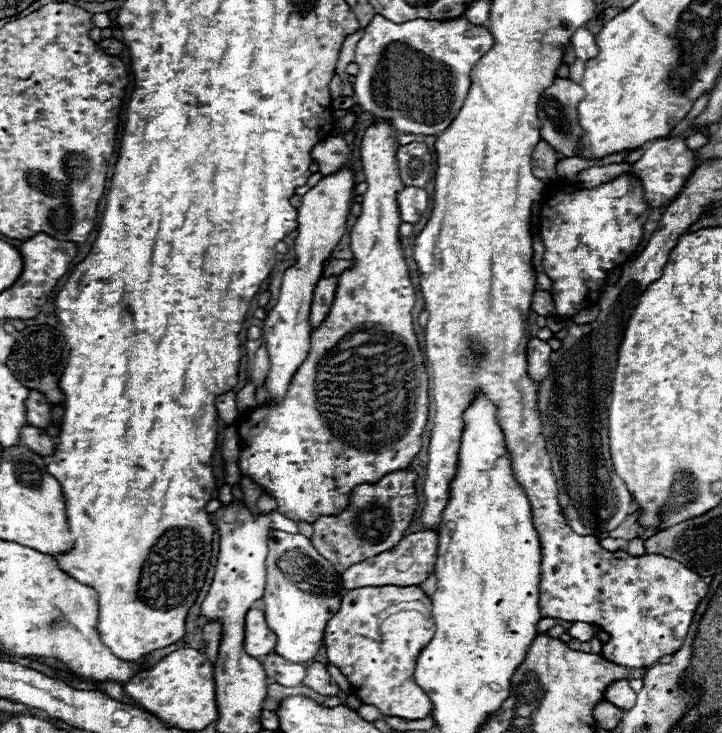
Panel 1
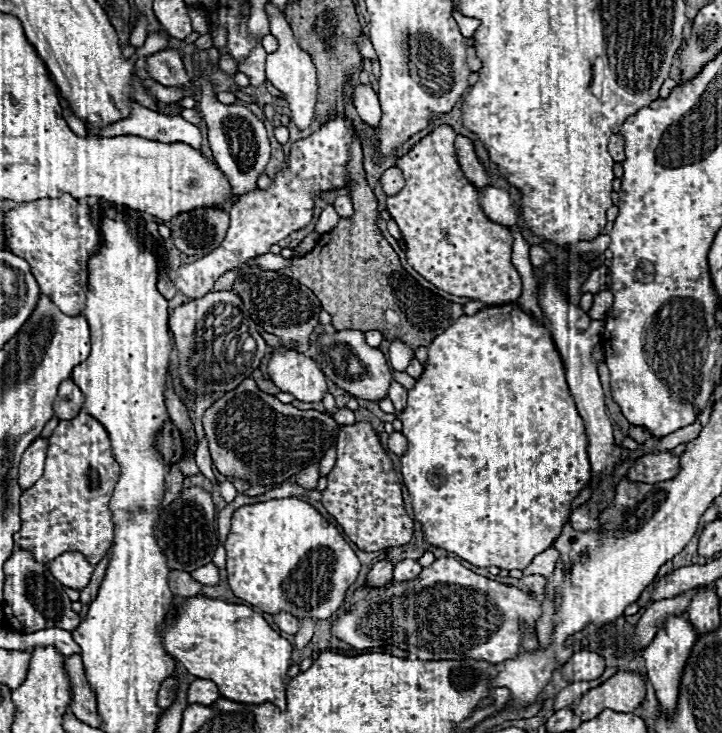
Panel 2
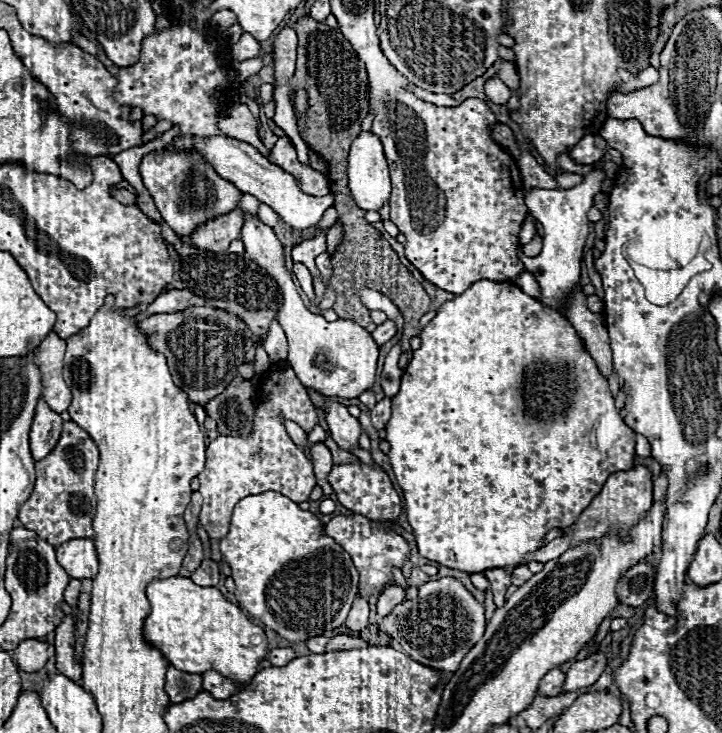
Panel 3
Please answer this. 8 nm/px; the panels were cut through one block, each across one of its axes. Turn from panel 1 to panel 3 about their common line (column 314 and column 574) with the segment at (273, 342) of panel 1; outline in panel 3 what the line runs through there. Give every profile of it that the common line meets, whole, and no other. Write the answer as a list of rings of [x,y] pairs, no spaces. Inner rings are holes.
[[[592,168],[588,174],[582,176],[582,182],[568,188],[568,190],[544,190],[544,188],[534,188],[526,192],[526,206],[528,210],[536,216],[538,222],[542,222],[546,236],[544,240],[544,248],[538,256],[534,258],[526,257],[523,254],[522,247],[519,249],[519,257],[524,262],[526,270],[530,270],[540,288],[542,288],[542,296],[540,302],[554,308],[554,310],[562,310],[562,302],[570,296],[570,290],[578,284],[580,280],[580,262],[582,262],[582,250],[584,250],[584,242],[588,238],[588,210],[594,204],[594,196],[602,190],[602,182],[606,180],[606,172],[602,168]]]

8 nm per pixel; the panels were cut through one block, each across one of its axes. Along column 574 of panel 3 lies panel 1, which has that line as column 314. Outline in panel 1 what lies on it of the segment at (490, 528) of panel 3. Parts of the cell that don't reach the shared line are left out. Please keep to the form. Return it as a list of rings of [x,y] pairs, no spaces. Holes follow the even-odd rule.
[[[376,122],[376,126],[366,130],[362,140],[362,168],[368,190],[362,200],[362,214],[350,228],[354,266],[340,276],[328,318],[310,334],[310,356],[296,370],[284,402],[260,406],[240,416],[238,432],[250,446],[240,454],[240,472],[272,494],[278,500],[278,510],[290,520],[312,524],[316,516],[340,514],[354,486],[374,484],[390,472],[408,468],[422,446],[428,416],[428,374],[412,324],[410,312],[416,294],[398,234],[402,218],[396,192],[404,184],[398,174],[396,150],[398,142],[388,122]]]

